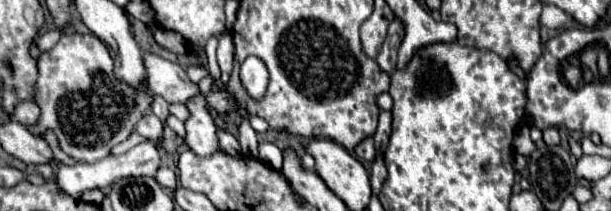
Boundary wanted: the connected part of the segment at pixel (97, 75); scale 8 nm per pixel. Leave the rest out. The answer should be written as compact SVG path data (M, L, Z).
M64 33L60 41L46 53L38 57L38 79L34 83L34 101L40 107L40 117L34 125L28 125L28 131L36 137L44 137L46 131L52 131L58 139L58 145L64 153L72 155L76 161L94 163L106 155L118 143L122 143L132 131L134 125L150 111L152 95L150 93L132 93L126 85L120 85L112 73L114 61L108 53L108 47L96 35L82 33Z

